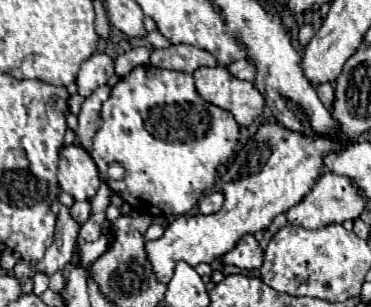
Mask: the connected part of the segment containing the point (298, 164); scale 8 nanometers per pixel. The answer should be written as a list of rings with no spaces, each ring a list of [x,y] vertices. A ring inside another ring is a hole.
[[[280,123],[260,125],[256,135],[236,155],[230,169],[220,177],[220,187],[226,199],[222,209],[206,217],[180,215],[164,229],[160,239],[146,241],[144,249],[156,279],[168,283],[178,261],[196,267],[198,263],[220,259],[224,253],[232,251],[242,235],[266,229],[276,215],[298,205],[320,177],[324,165],[322,159],[332,147],[336,147],[336,139],[330,137],[302,137]]]

